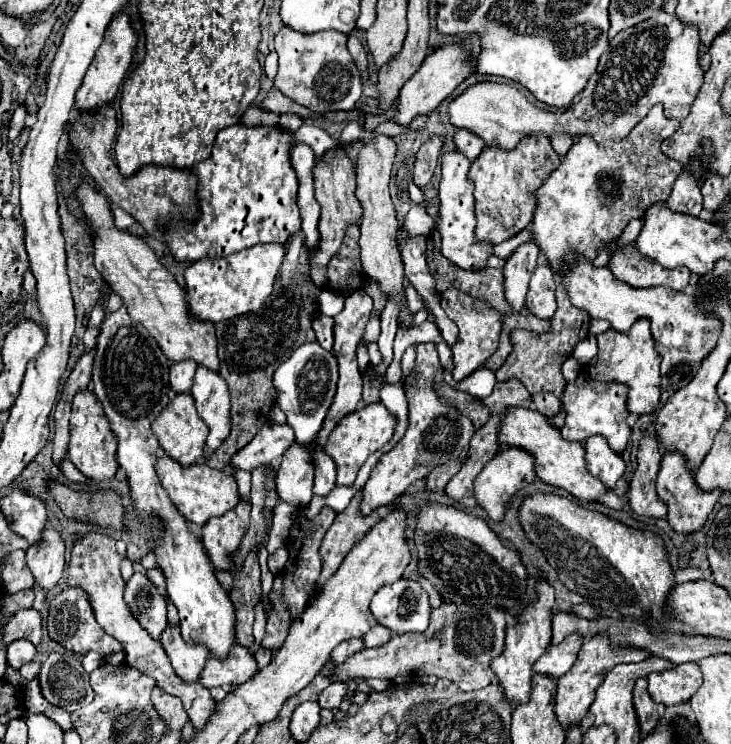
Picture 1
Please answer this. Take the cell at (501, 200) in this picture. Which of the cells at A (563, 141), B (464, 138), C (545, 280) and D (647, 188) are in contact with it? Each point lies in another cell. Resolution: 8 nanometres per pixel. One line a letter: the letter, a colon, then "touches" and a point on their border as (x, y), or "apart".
A: touches (553, 149)
B: touches (478, 155)
C: apart
D: touches (537, 190)

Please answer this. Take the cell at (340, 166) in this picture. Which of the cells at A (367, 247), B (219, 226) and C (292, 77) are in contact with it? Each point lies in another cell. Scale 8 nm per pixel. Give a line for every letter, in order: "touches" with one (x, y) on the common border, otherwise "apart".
A: touches (357, 196)
B: touches (327, 151)
C: apart

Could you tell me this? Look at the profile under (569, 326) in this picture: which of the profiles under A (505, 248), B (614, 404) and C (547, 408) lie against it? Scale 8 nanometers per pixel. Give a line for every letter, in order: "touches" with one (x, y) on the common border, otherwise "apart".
A: apart
B: touches (563, 392)
C: touches (550, 392)

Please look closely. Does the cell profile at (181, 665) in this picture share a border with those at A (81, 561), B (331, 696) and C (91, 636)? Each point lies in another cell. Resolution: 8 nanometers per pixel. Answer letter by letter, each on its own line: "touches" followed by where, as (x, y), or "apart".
A: touches (172, 665)
B: apart
C: apart

